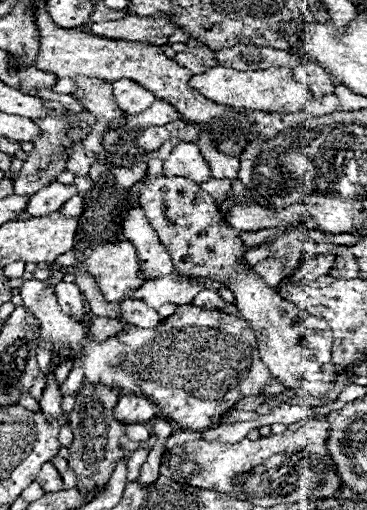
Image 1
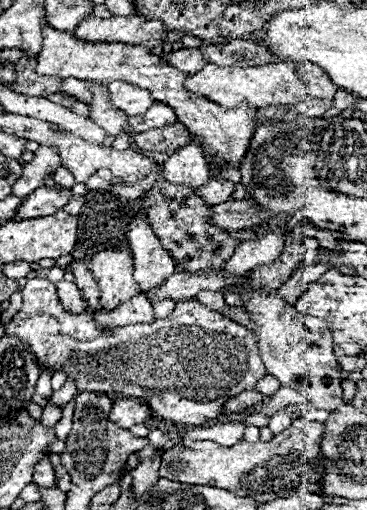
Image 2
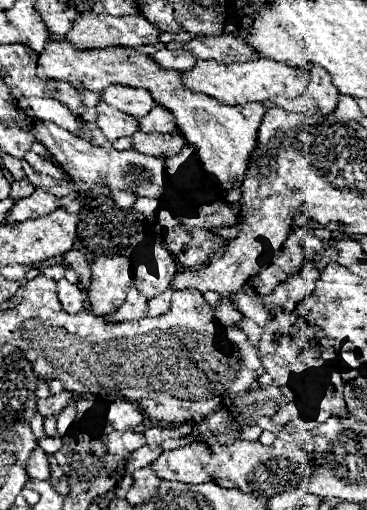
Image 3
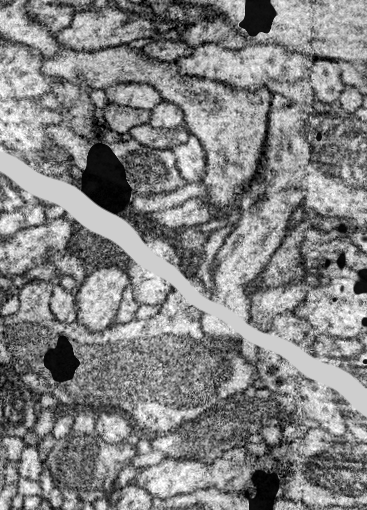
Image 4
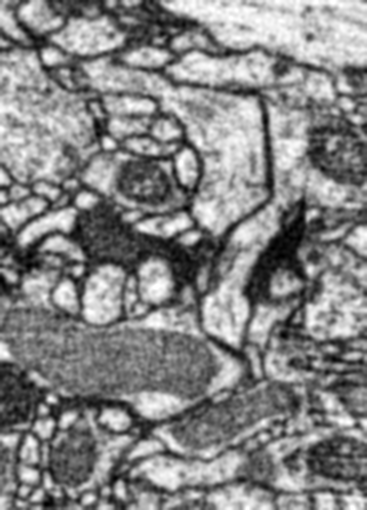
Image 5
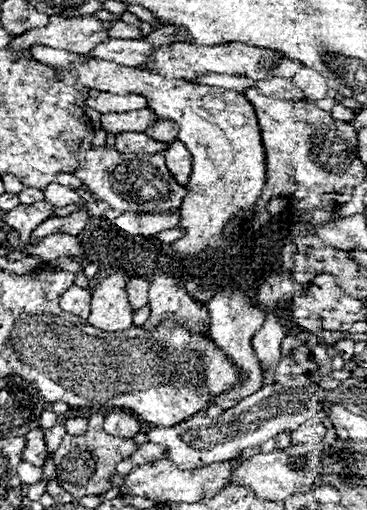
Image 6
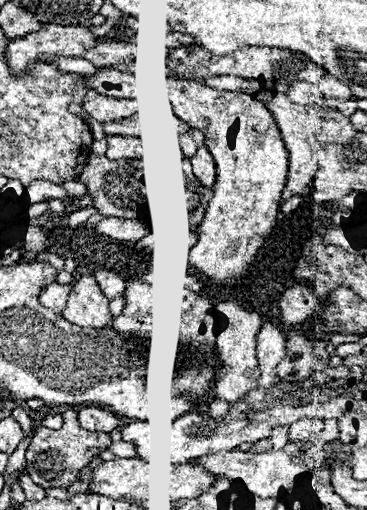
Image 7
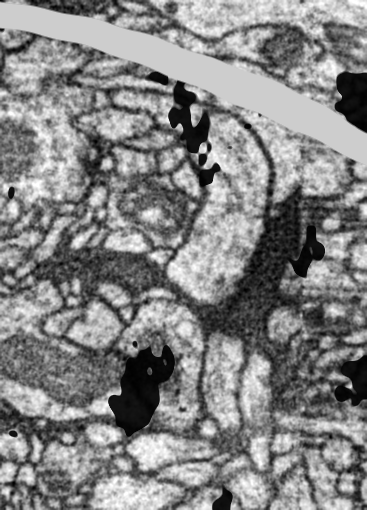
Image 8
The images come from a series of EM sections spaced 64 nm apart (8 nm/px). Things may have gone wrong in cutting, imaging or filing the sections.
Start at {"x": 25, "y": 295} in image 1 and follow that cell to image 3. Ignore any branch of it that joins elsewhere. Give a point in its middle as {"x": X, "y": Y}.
{"x": 179, "y": 367}

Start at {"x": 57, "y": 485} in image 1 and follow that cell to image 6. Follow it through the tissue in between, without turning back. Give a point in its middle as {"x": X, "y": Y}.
{"x": 37, "y": 448}

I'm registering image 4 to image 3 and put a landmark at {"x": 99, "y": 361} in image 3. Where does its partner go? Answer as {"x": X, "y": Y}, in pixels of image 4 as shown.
{"x": 94, "y": 369}

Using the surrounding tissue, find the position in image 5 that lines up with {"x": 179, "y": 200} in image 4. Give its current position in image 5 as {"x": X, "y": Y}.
{"x": 174, "y": 209}

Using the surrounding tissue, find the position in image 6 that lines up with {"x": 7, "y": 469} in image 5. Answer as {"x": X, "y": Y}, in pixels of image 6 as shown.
{"x": 17, "y": 474}

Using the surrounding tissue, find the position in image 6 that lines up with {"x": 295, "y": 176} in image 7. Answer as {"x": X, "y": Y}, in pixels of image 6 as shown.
{"x": 275, "y": 170}

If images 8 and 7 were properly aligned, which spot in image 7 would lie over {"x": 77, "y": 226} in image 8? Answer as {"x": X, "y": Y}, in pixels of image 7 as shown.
{"x": 71, "y": 208}

